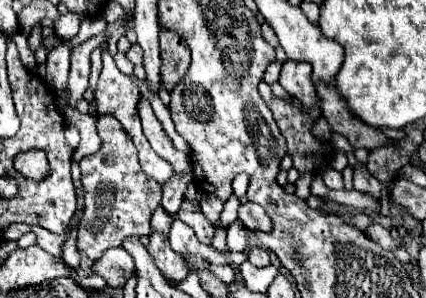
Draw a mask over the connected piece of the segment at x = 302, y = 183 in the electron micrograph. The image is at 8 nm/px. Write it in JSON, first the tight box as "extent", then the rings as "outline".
{"extent":[295,173,313,199],"outline":[[[305,173],[305,175],[301,175],[299,179],[297,179],[297,189],[295,189],[295,193],[297,193],[297,197],[303,197],[303,199],[307,199],[309,197],[309,185],[311,185],[311,181],[313,181],[313,173]]]}

